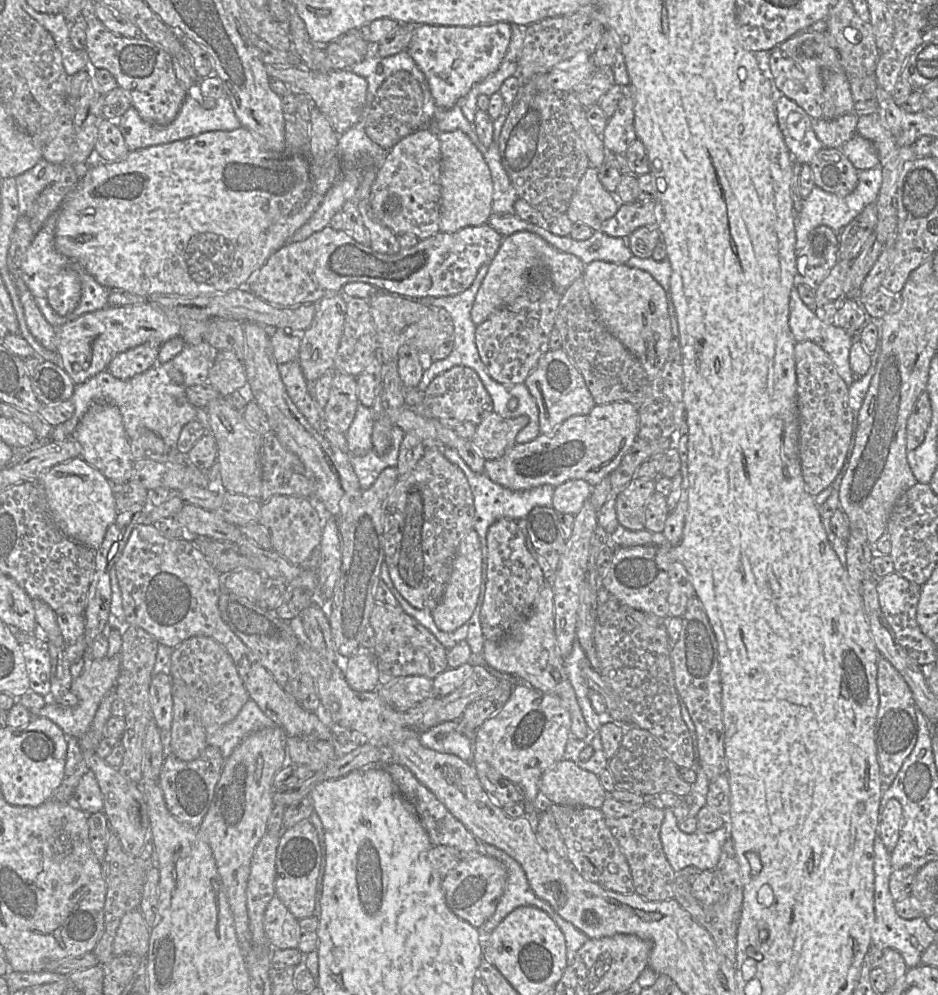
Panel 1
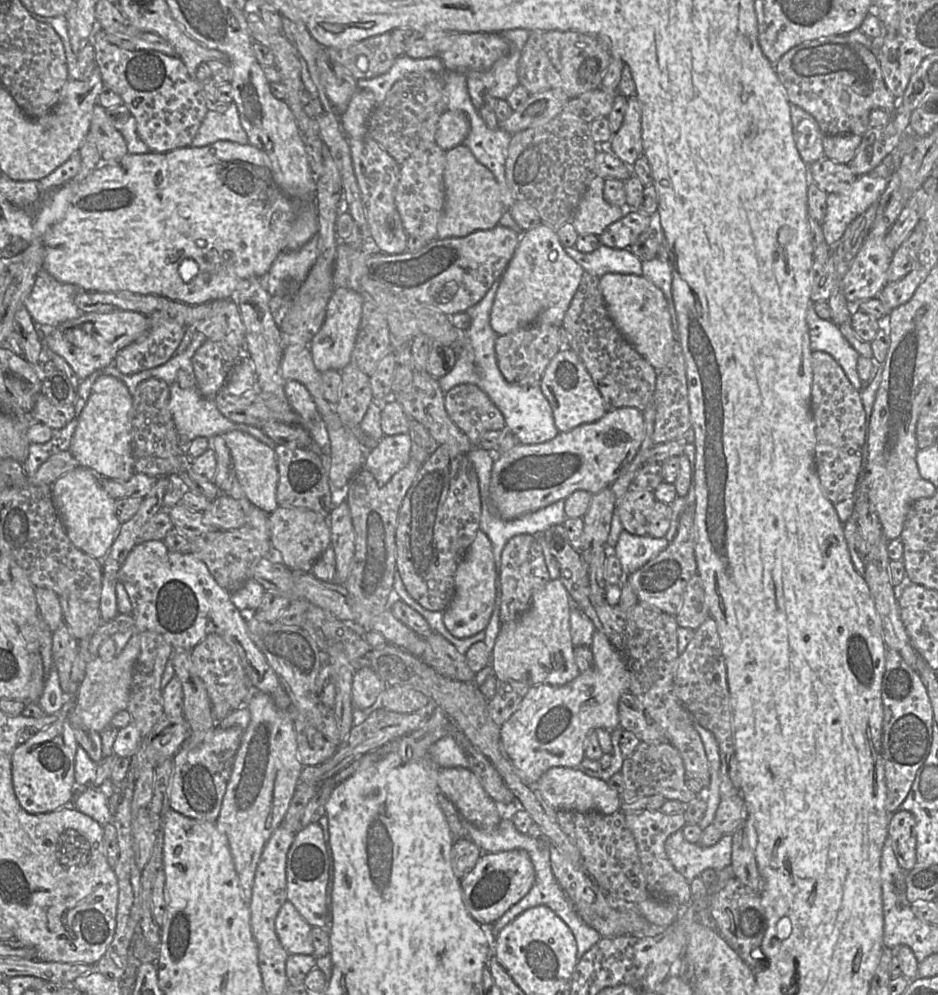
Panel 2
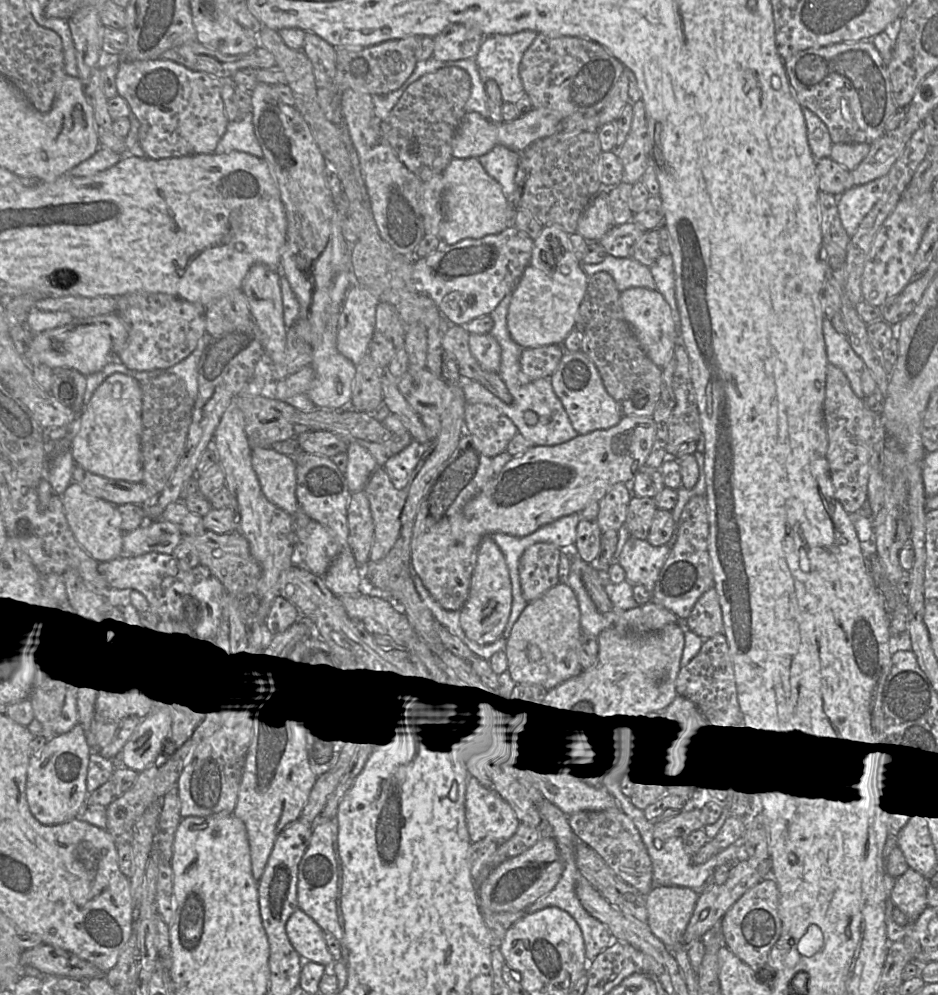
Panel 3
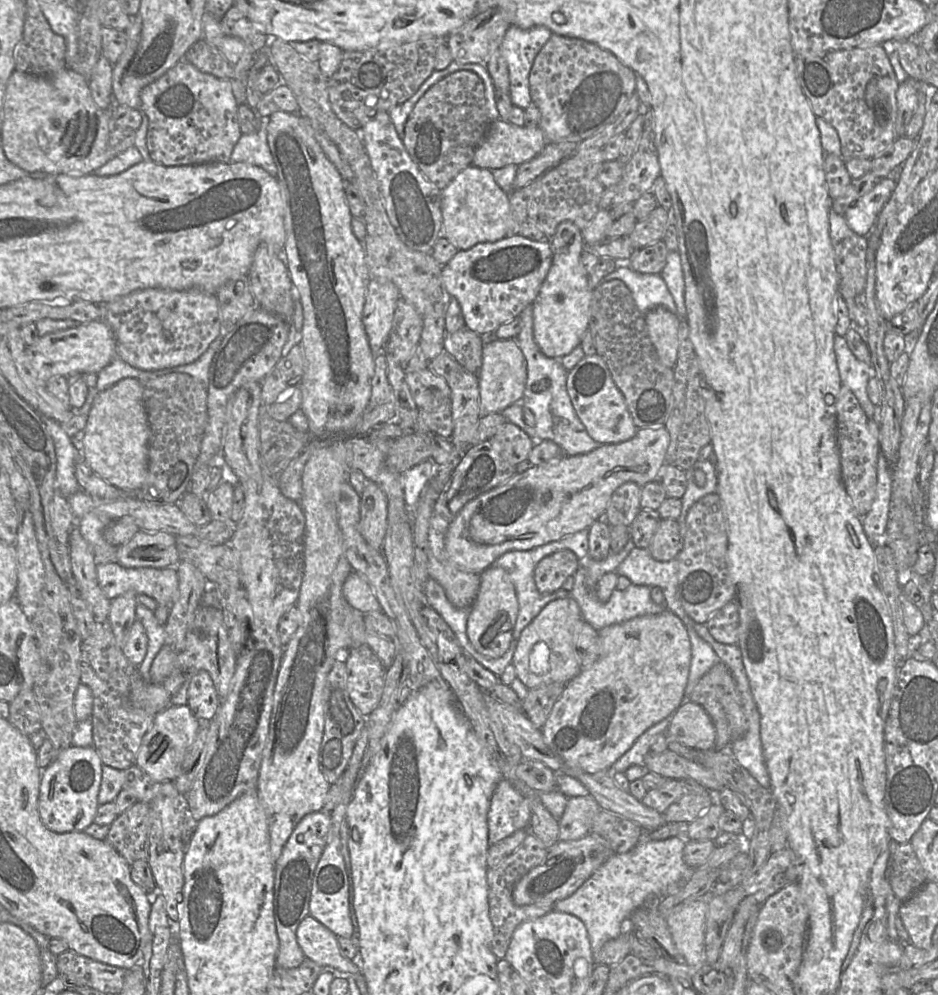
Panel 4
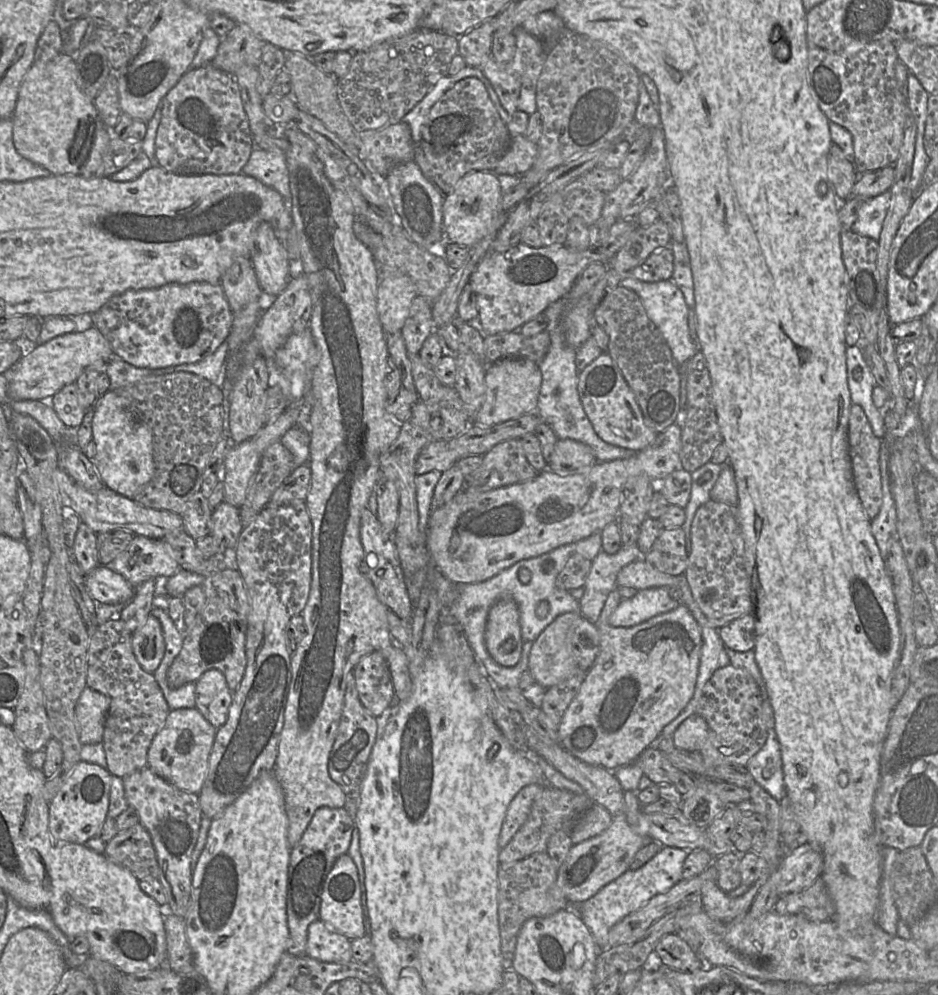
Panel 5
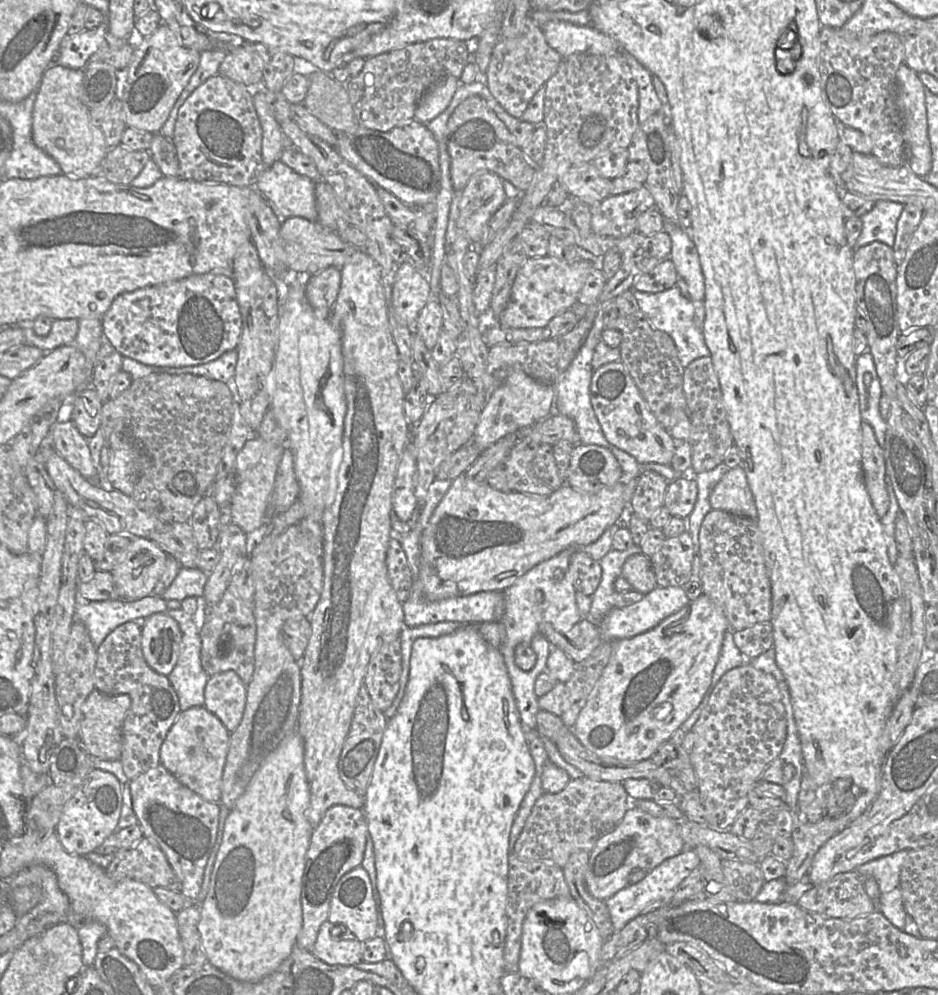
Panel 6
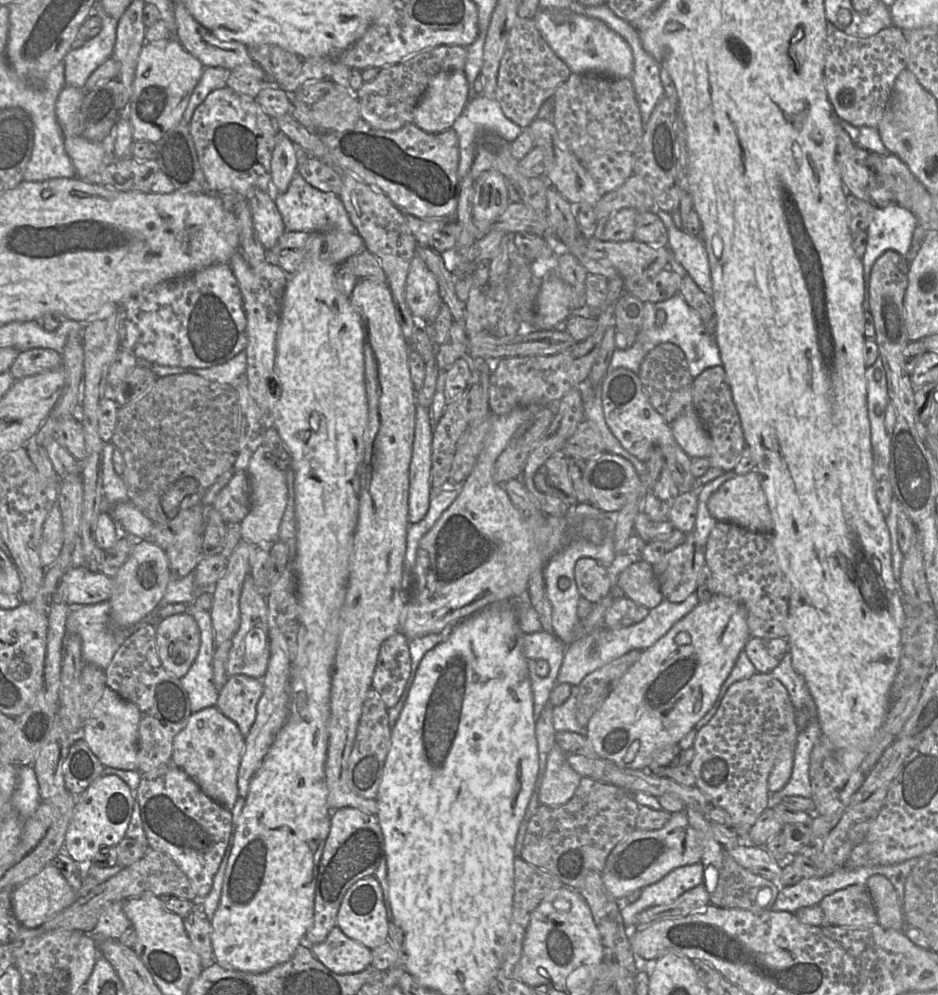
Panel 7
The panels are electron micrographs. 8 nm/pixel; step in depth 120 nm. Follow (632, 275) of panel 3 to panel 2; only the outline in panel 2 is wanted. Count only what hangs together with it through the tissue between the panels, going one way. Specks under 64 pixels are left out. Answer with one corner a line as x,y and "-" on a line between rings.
600,244
591,253
583,253
576,247
564,247
566,253
586,272
601,277
606,273
642,276
642,261
629,249
617,249

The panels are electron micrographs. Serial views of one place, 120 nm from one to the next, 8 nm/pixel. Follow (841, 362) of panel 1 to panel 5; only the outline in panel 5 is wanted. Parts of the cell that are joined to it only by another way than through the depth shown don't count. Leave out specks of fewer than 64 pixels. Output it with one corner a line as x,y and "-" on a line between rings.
847,346
845,357
851,401
853,404
861,406
871,424
873,433
878,438
883,438
886,433
883,416
872,400
873,388
878,384
866,365
860,348

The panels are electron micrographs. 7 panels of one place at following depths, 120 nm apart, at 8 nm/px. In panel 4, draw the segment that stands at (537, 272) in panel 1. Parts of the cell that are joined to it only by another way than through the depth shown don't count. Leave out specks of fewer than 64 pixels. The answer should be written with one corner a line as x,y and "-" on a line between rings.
563,221
557,227
553,237
549,239
552,250
552,263
542,283
538,295
531,305
533,314
533,337
541,352
549,358
561,358
580,345
583,334
588,330
589,307
592,288
589,275
581,264
581,254
585,247
582,231
571,221

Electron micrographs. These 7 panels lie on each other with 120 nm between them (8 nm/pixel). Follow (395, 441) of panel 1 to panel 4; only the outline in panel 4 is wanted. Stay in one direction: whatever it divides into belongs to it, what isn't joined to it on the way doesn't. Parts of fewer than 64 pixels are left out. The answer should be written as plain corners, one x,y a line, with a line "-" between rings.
426,460
399,474
409,509
413,510
418,504
423,489
435,475
435,465
437,463
434,460

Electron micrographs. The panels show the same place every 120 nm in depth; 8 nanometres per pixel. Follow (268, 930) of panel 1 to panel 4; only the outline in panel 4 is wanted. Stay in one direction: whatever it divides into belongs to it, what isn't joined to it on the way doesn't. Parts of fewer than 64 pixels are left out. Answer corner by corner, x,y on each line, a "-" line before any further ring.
311,915
300,922
296,937
306,959
330,971
362,975
359,961
342,956
337,936

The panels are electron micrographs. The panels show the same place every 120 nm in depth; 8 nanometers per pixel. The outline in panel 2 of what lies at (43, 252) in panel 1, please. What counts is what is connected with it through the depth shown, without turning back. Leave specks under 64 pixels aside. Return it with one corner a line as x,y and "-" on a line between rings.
42,268
24,306
41,328
57,327
83,314
74,303
79,291
77,286
59,282

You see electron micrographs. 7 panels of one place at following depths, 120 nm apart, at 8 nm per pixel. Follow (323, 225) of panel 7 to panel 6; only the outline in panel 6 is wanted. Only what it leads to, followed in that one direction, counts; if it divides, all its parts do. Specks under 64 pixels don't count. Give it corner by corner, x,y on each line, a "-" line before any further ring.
281,161
259,176
254,188
271,204
281,219
302,217
316,222
315,182
296,173

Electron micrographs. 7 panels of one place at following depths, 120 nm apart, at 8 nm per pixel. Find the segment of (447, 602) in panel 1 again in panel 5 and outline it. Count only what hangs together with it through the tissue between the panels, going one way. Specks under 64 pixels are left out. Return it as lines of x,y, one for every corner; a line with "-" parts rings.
511,598
500,599
488,613
485,629
487,651
498,664
513,667
521,658
523,643
517,604

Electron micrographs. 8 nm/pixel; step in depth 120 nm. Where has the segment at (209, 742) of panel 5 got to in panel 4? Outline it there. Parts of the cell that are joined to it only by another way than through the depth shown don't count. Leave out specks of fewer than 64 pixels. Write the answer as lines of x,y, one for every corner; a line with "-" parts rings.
188,705
168,706
160,711
142,738
135,765
155,781
174,781
181,774
181,764
186,750
195,741
201,723

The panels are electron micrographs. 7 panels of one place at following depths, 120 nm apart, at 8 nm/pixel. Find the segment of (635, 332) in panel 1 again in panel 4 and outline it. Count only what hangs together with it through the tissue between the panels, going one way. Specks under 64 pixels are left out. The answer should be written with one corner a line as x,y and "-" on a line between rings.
656,307
644,315
649,338
660,362
674,368
679,349
681,319
664,307

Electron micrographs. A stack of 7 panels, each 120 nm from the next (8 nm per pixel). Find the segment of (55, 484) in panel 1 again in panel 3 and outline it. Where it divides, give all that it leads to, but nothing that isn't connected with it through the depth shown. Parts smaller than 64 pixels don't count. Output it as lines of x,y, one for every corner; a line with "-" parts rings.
75,481
60,496
67,522
77,542
94,560
102,563
122,556
124,533
117,506
86,493

